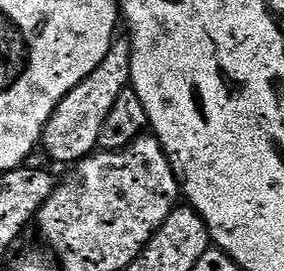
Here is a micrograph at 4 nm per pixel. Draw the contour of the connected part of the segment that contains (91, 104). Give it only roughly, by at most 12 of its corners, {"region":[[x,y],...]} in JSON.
{"region":[[119,40],[60,100],[42,149],[74,164],[96,153],[131,80]]}

